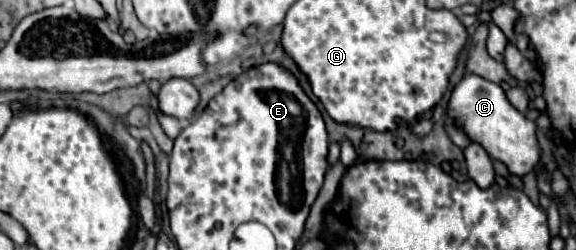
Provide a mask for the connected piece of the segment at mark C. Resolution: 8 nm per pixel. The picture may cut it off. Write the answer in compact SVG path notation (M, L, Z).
M472 73L466 75L452 91L450 117L474 143L480 143L492 159L502 161L512 175L524 177L540 163L542 151L536 139L536 123L508 103L500 85Z

